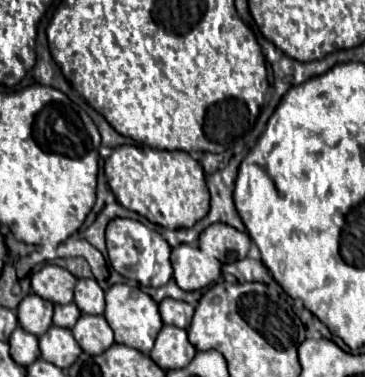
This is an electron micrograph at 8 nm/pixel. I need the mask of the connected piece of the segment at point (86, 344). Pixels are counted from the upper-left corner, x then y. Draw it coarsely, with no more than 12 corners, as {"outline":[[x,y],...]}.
{"outline":[[80,315],[72,333],[88,355],[114,343],[102,315]]}

